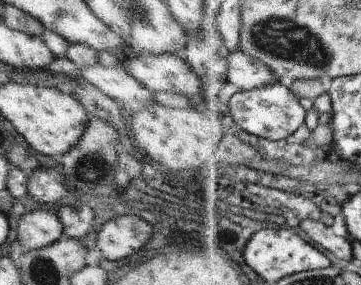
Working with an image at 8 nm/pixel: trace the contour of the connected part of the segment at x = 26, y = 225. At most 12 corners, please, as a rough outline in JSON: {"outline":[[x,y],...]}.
{"outline":[[58,214],[22,215],[17,232],[24,252],[64,236]]}

